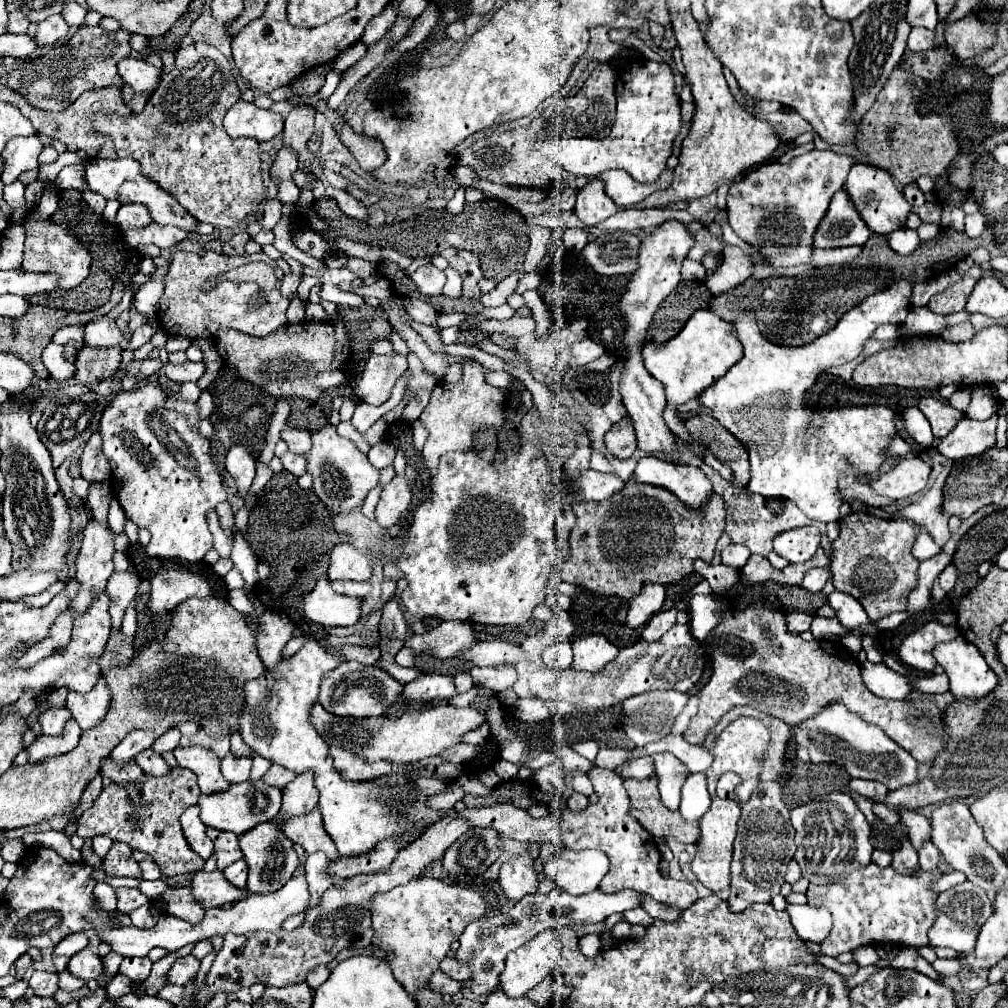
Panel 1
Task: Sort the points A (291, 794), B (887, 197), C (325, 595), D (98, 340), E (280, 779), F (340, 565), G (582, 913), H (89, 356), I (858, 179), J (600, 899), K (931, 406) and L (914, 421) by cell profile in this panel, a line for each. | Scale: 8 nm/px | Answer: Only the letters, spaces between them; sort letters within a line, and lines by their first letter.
A
B I
C
D
E
F
G J
H
K
L

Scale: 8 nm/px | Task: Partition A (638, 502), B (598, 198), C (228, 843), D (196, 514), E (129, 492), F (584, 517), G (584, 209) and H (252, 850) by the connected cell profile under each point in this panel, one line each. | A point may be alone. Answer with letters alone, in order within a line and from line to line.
A F
B G
C
D E
H

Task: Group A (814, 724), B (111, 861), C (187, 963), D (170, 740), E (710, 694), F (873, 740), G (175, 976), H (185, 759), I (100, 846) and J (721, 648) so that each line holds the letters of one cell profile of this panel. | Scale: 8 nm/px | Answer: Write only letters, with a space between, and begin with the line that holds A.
A F
B
C G
D
E J
H
I

